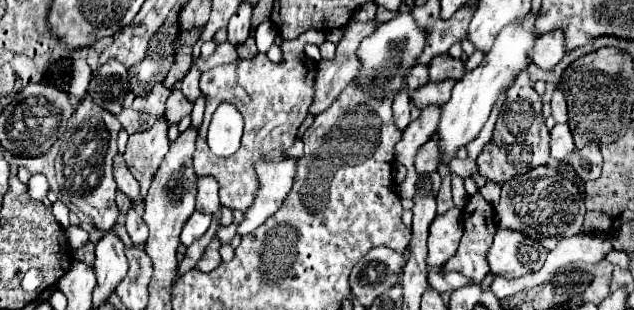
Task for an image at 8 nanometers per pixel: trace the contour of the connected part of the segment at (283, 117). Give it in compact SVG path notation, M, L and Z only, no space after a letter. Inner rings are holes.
M305 31L303 35L299 35L299 39L283 41L285 63L271 63L263 53L257 53L251 59L237 59L235 63L219 65L201 75L201 91L207 97L207 111L209 103L227 101L239 109L243 119L247 119L245 133L241 139L241 149L225 159L213 155L207 147L205 139L207 121L203 121L199 129L193 167L199 177L213 175L219 181L221 205L247 213L247 207L251 207L255 199L255 191L259 189L259 179L255 179L253 165L283 161L285 149L289 149L295 143L297 131L313 103L313 93L315 93L313 87L315 87L317 65L303 51L305 43L311 43L311 39L325 39L325 35L319 31Z

